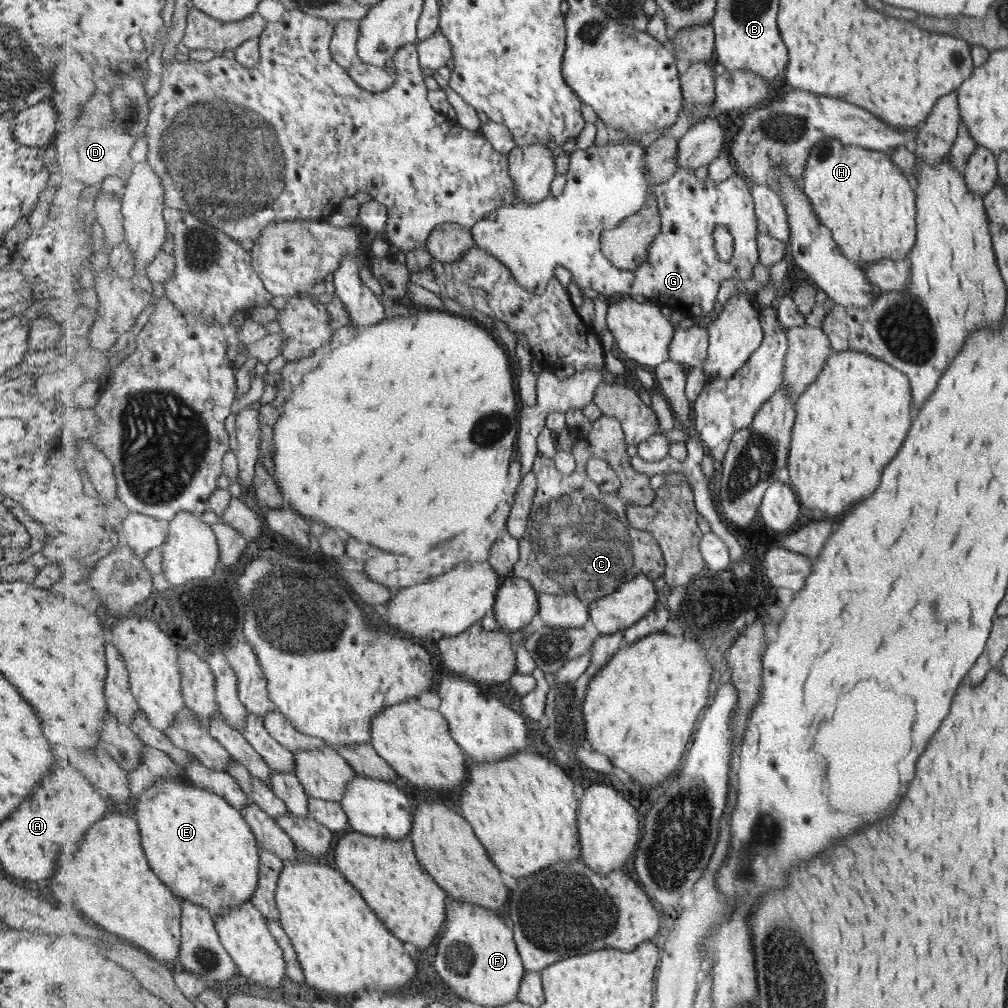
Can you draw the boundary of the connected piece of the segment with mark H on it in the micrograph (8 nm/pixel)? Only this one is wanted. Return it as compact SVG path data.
M827 137L811 149L803 186L817 216L831 229L842 253L853 263L864 268L865 265L883 259L905 259L911 248L914 248L913 240L917 240L917 226L916 222L913 222L913 214L916 214L913 192L902 168L893 162L891 152L844 145L839 139Z

